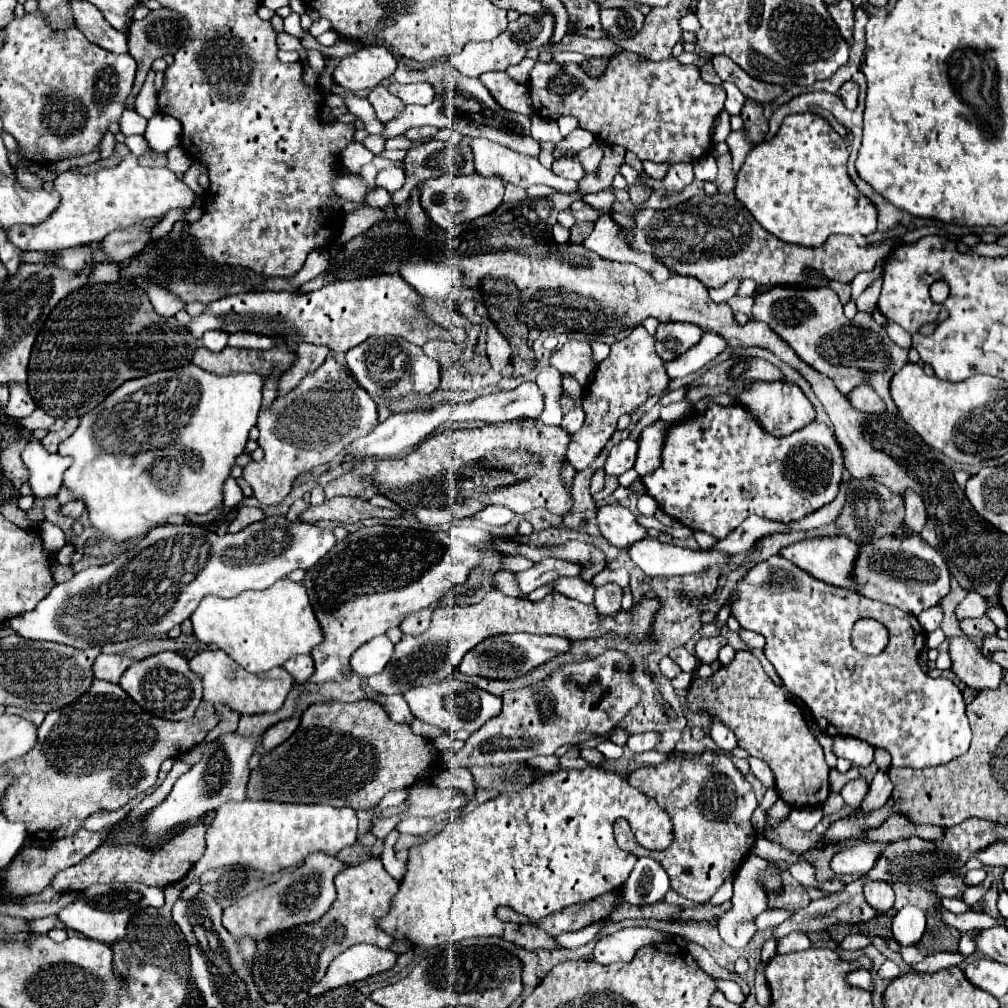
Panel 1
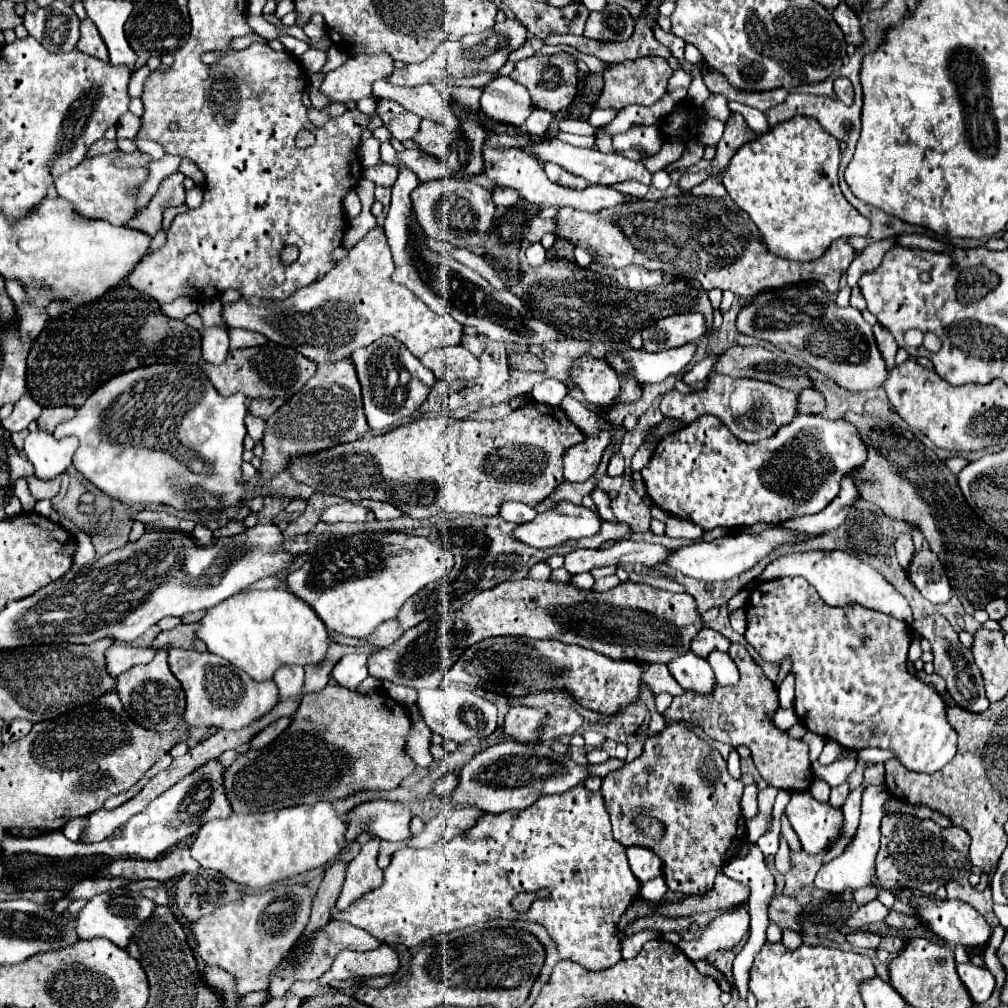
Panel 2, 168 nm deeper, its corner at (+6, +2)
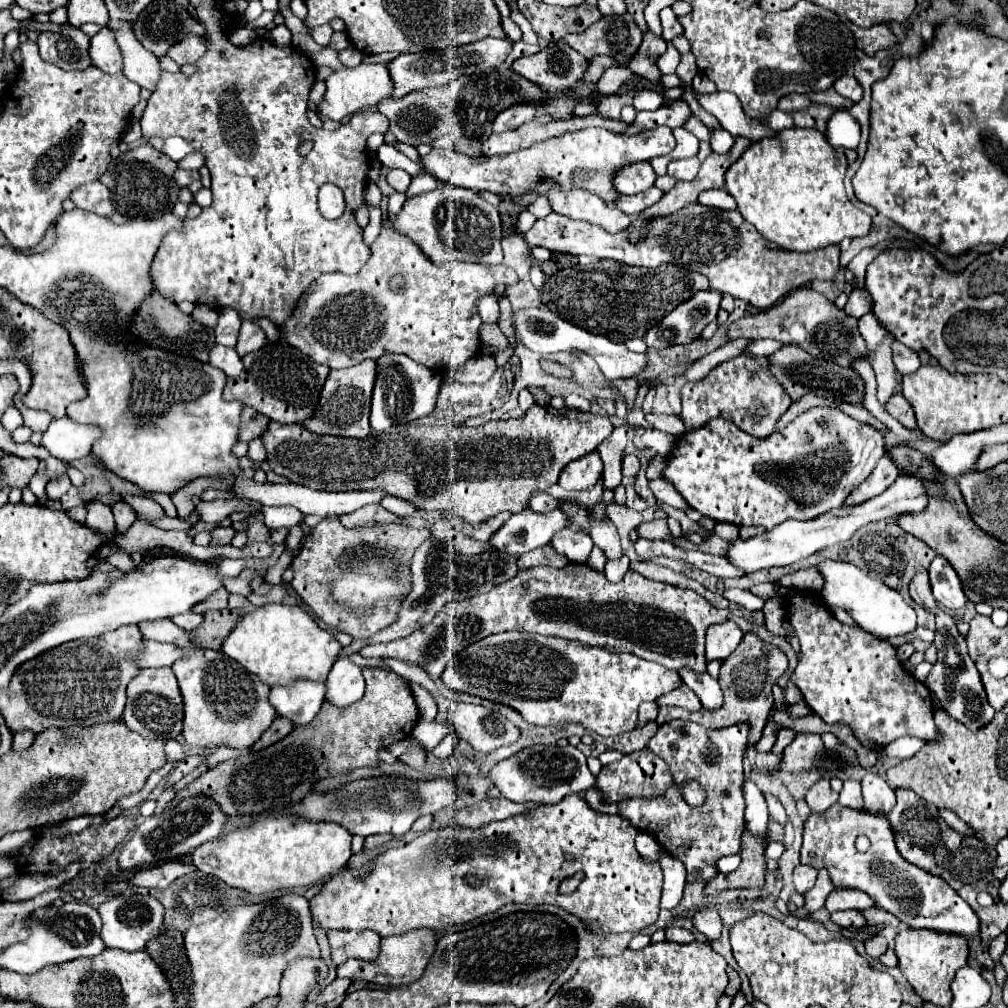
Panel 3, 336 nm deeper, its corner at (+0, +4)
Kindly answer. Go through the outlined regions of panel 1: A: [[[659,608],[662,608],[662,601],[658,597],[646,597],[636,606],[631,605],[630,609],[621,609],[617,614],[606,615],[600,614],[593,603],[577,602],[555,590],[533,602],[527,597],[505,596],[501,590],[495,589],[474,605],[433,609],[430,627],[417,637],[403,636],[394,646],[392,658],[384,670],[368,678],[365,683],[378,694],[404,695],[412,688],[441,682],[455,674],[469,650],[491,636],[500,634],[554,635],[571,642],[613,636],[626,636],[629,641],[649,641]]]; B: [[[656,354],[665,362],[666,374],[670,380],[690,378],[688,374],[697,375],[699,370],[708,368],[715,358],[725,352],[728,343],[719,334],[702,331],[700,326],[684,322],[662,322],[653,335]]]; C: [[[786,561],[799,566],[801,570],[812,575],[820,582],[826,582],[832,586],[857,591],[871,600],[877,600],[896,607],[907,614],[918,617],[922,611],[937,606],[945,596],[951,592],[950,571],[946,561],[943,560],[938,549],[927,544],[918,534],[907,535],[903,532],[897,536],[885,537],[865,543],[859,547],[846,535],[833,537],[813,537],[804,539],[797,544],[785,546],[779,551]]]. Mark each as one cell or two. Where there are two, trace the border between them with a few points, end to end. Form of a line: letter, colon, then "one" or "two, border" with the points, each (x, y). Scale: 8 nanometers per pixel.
A: one
B: two, border (705, 331), (689, 349), (665, 362)
C: two, border (859, 547), (853, 573), (857, 584), (857, 591)

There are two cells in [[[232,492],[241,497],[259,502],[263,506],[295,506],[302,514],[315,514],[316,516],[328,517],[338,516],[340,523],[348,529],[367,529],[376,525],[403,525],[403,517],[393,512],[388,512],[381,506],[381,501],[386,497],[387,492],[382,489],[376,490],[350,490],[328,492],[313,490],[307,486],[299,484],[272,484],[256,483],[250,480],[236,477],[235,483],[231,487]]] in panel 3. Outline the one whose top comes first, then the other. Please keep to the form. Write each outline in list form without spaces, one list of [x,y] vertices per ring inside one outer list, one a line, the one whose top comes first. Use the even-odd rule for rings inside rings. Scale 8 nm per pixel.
[[[236,477],[235,483],[232,485],[231,489],[236,495],[257,501],[259,504],[263,504],[263,506],[278,507],[290,505],[298,508],[302,514],[315,514],[316,516],[321,517],[340,517],[344,514],[350,514],[351,512],[354,512],[363,506],[367,506],[368,504],[381,505],[381,501],[387,495],[387,492],[382,489],[328,492],[322,490],[313,490],[307,486],[293,483],[256,483],[252,481],[252,479],[246,480],[239,477]]]
[[[368,504],[350,514],[340,516],[340,523],[348,529],[367,529],[376,525],[403,525],[403,517],[388,512],[381,505]]]

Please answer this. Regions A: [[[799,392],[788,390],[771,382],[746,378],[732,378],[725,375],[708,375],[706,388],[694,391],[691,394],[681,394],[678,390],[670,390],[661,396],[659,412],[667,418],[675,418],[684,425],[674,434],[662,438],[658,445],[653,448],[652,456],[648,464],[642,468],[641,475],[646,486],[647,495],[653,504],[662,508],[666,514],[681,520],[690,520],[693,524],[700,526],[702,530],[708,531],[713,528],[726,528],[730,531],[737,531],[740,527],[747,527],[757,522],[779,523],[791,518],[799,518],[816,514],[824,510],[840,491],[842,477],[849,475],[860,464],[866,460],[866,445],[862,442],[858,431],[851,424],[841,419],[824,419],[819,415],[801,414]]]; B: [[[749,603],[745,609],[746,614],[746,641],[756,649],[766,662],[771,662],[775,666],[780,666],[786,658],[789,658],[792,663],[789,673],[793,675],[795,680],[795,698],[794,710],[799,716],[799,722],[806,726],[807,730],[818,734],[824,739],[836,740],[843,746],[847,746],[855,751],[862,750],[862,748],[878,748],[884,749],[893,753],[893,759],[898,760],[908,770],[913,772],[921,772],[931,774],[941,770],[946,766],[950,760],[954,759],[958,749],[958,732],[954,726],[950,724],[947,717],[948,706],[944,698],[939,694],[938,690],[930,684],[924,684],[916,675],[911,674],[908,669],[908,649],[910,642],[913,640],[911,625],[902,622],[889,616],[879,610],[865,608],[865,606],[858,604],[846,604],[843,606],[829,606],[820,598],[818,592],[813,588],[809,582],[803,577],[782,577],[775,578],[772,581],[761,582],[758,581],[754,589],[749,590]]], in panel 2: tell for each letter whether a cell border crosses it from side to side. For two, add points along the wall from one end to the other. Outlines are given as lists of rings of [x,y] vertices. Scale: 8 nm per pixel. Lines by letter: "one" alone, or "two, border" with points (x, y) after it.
A: two, border (800, 414), (774, 434), (752, 442), (738, 438), (715, 415), (700, 415), (685, 425)
B: one

